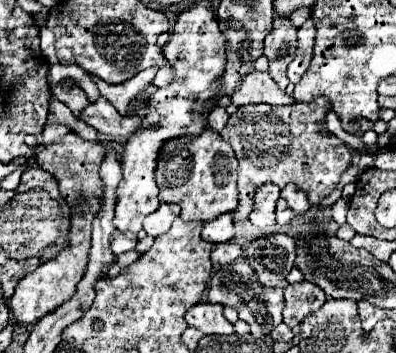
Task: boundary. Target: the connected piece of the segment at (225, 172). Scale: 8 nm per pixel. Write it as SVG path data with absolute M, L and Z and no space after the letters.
M209 126L199 136L171 138L161 146L155 182L159 186L159 200L179 204L183 220L213 220L219 214L231 212L237 206L237 158L233 154L233 148L221 138L221 134L217 134Z

